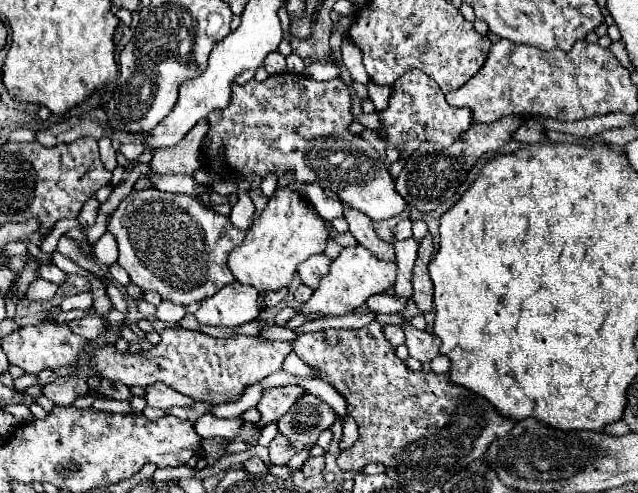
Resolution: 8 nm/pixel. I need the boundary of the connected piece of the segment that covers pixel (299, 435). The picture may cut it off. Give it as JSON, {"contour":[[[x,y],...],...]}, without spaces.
{"contour":[[[303,393],[287,415],[283,415],[277,423],[277,431],[289,437],[293,449],[299,453],[305,447],[313,447],[319,439],[321,431],[329,429],[335,423],[335,411],[323,403],[319,397]]]}

